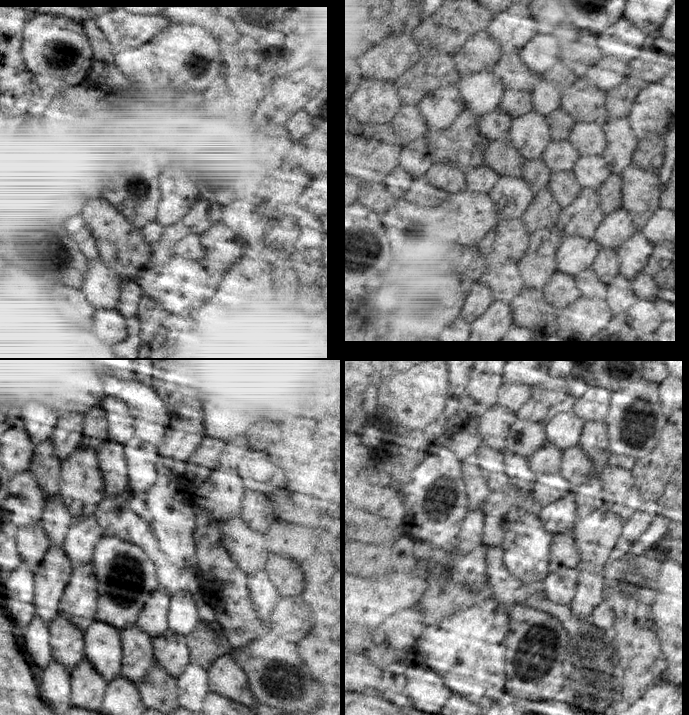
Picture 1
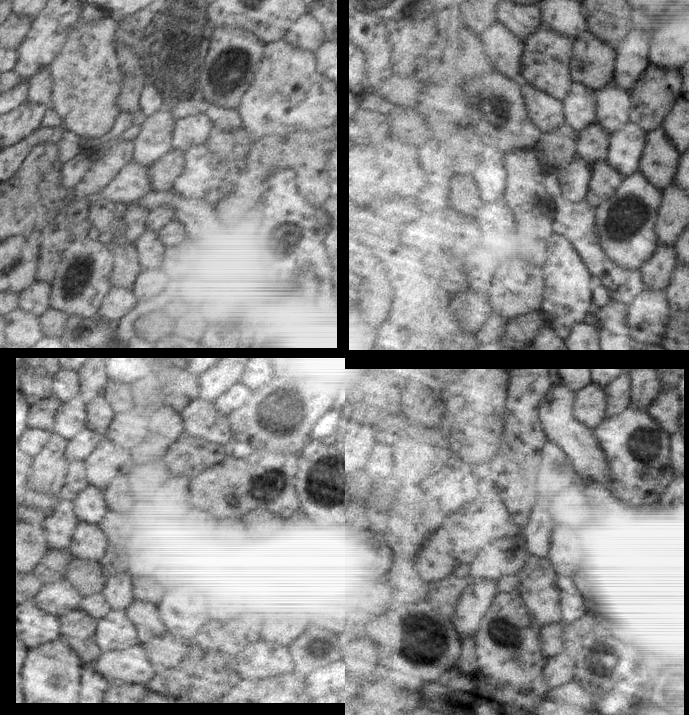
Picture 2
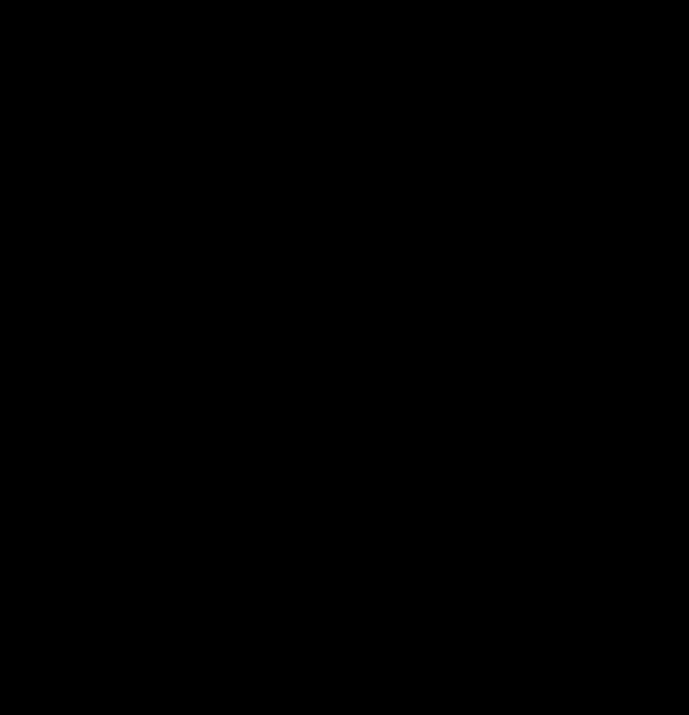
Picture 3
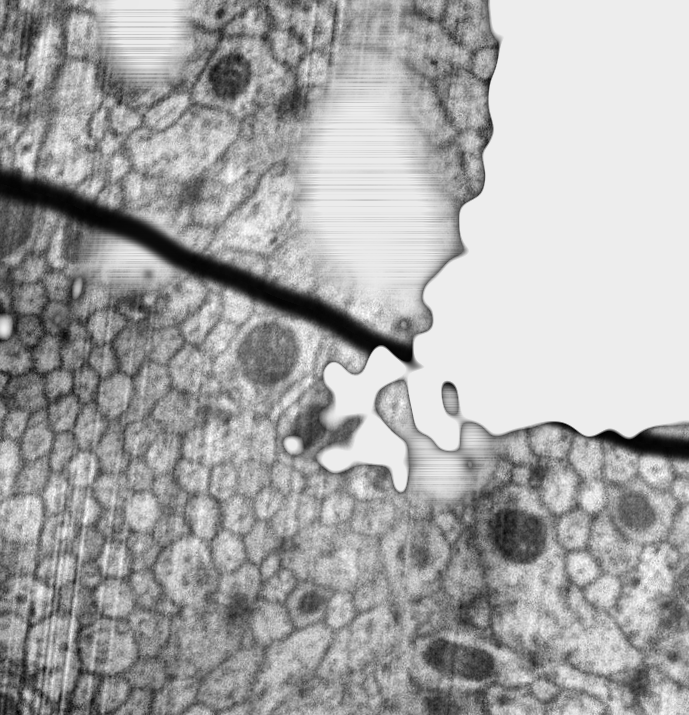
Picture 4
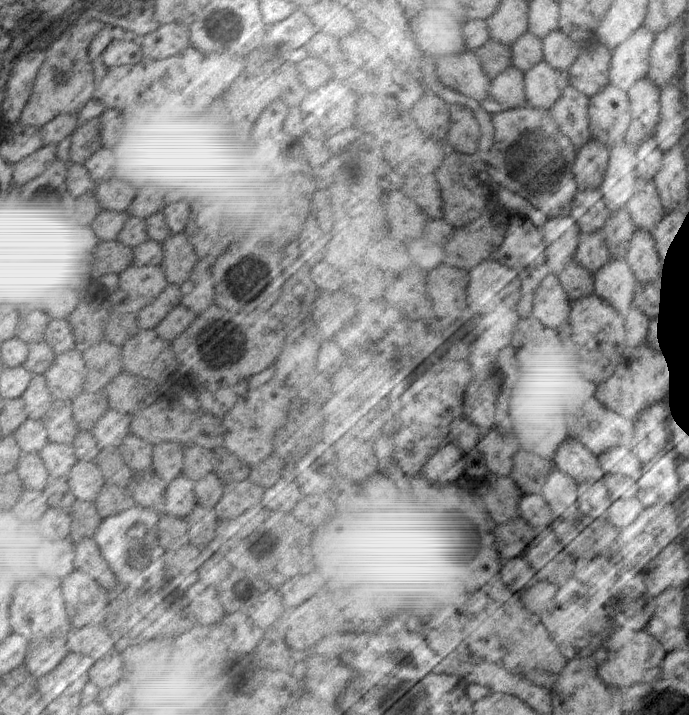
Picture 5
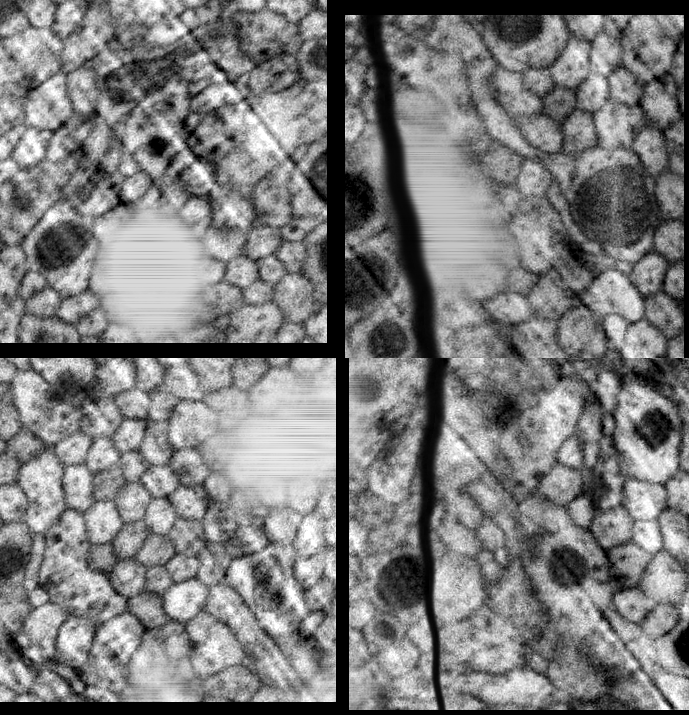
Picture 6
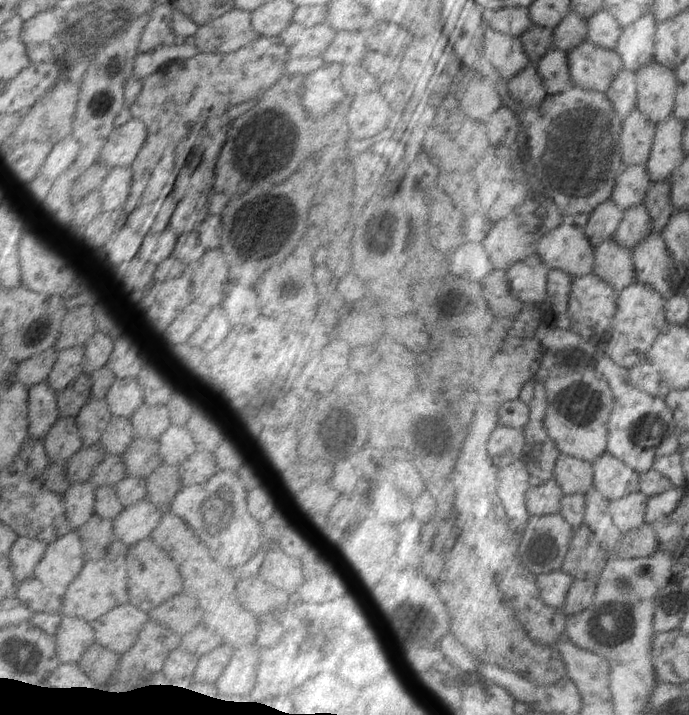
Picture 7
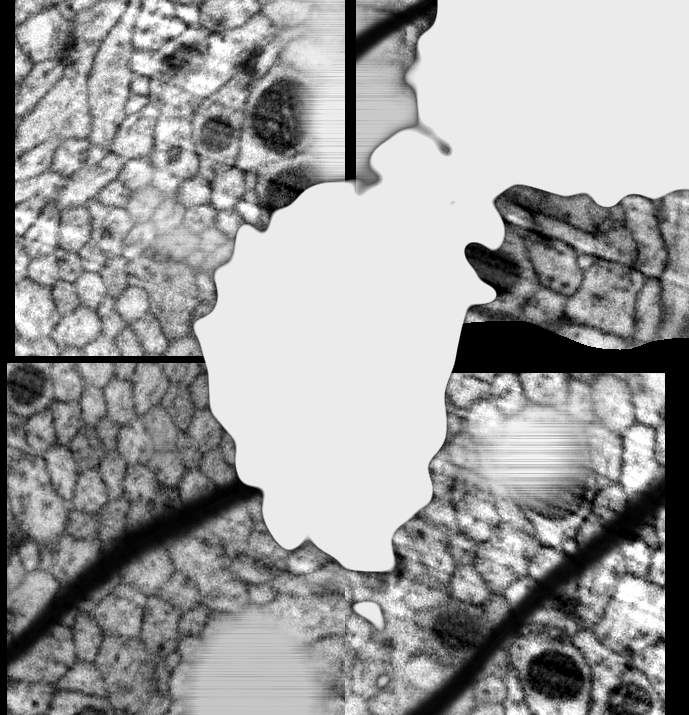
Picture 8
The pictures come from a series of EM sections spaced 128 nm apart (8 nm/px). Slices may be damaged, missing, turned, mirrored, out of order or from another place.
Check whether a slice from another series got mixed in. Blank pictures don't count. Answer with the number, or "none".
none

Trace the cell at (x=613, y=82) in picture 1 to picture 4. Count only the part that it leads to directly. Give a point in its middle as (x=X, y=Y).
(x=60, y=570)

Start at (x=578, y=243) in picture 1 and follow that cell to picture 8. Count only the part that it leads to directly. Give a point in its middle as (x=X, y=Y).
(x=148, y=383)

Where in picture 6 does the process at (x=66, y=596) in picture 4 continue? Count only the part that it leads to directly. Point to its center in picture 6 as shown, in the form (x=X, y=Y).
(x=148, y=607)

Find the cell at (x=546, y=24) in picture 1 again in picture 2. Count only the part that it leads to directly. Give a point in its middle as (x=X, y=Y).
(x=93, y=687)

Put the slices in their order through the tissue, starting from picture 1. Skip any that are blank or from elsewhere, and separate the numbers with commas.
1, 2, 4, 5, 6, 7, 8

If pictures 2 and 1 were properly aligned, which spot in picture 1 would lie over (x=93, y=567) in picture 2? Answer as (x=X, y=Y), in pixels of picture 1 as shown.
(x=572, y=112)

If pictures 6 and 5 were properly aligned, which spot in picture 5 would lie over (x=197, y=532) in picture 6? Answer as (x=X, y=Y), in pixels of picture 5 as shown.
(x=71, y=489)

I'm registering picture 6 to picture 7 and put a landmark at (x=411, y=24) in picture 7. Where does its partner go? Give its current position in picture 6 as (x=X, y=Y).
(x=430, y=87)

